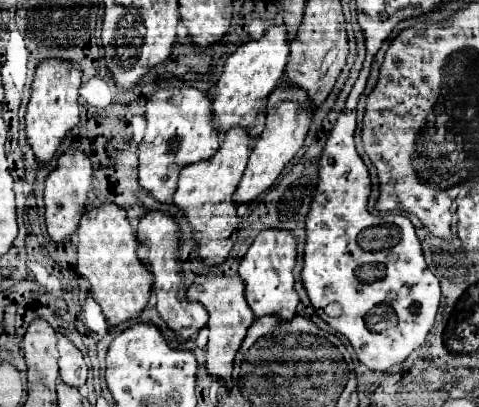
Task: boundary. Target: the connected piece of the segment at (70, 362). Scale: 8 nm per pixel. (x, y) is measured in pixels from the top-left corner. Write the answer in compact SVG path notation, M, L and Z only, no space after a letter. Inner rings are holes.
M65 334L59 336L57 350L59 350L59 376L61 376L61 380L71 386L77 386L77 388L83 386L87 380L87 366L85 366L81 350Z

